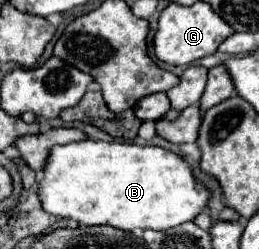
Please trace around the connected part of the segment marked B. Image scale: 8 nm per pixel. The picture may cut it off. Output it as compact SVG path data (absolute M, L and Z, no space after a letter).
M81 140L63 146L53 146L49 150L49 158L43 166L43 178L37 182L39 190L37 196L45 212L61 218L71 218L85 226L109 224L121 230L169 230L183 222L193 220L209 200L207 190L195 190L195 178L191 174L189 164L159 146L137 146L127 142L95 142L95 140Z

